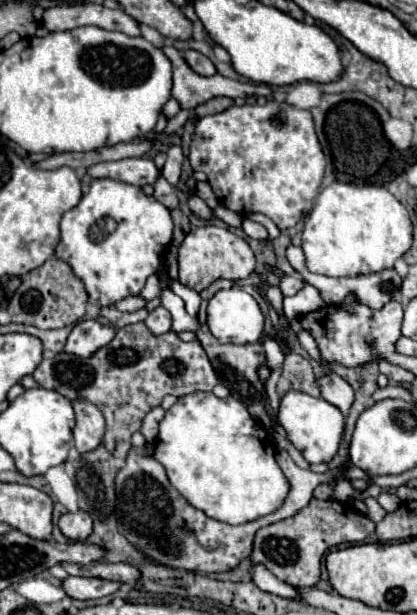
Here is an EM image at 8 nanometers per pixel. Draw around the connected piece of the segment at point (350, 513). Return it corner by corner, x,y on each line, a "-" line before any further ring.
312,498
298,514
256,532
252,562
264,564
276,578
294,588
312,588
320,580
322,556
328,548
338,544
360,544
374,532
374,528
376,524
368,516
348,504

